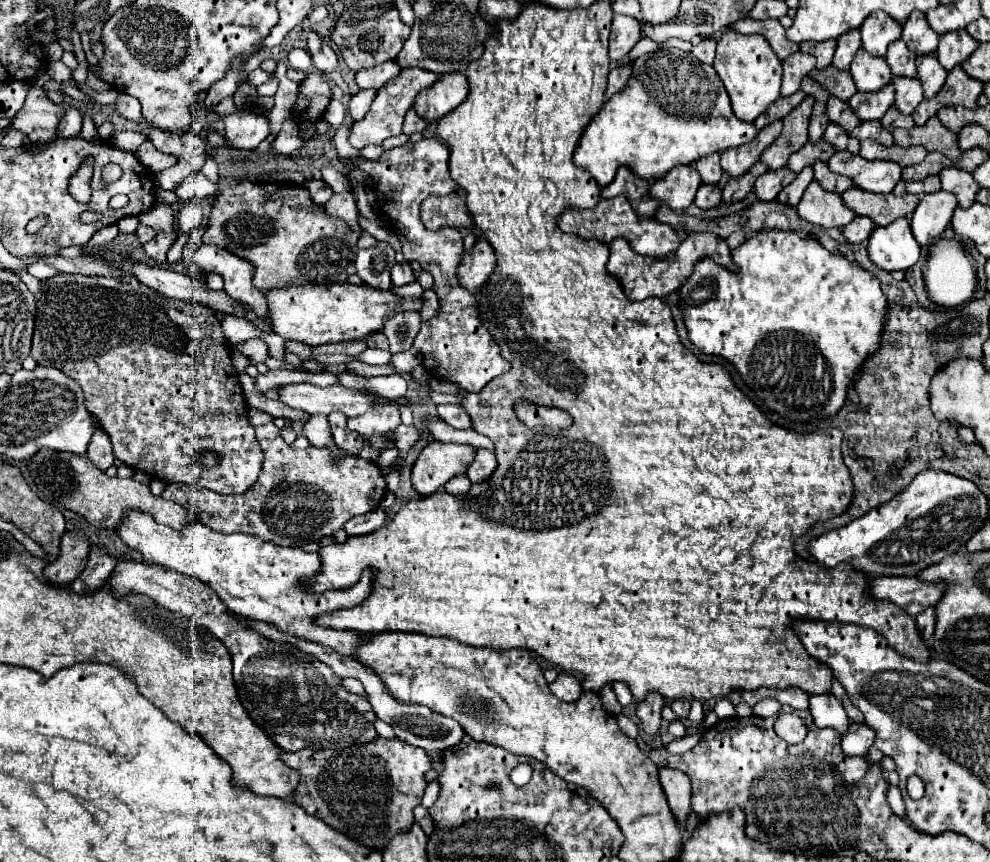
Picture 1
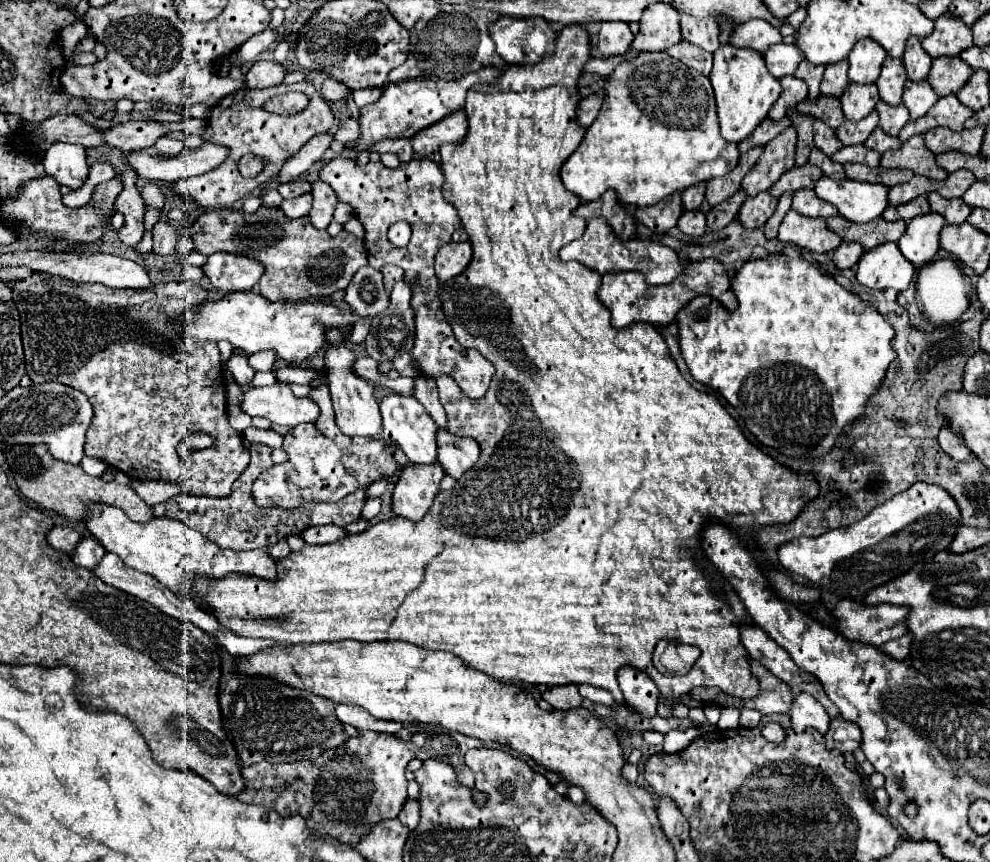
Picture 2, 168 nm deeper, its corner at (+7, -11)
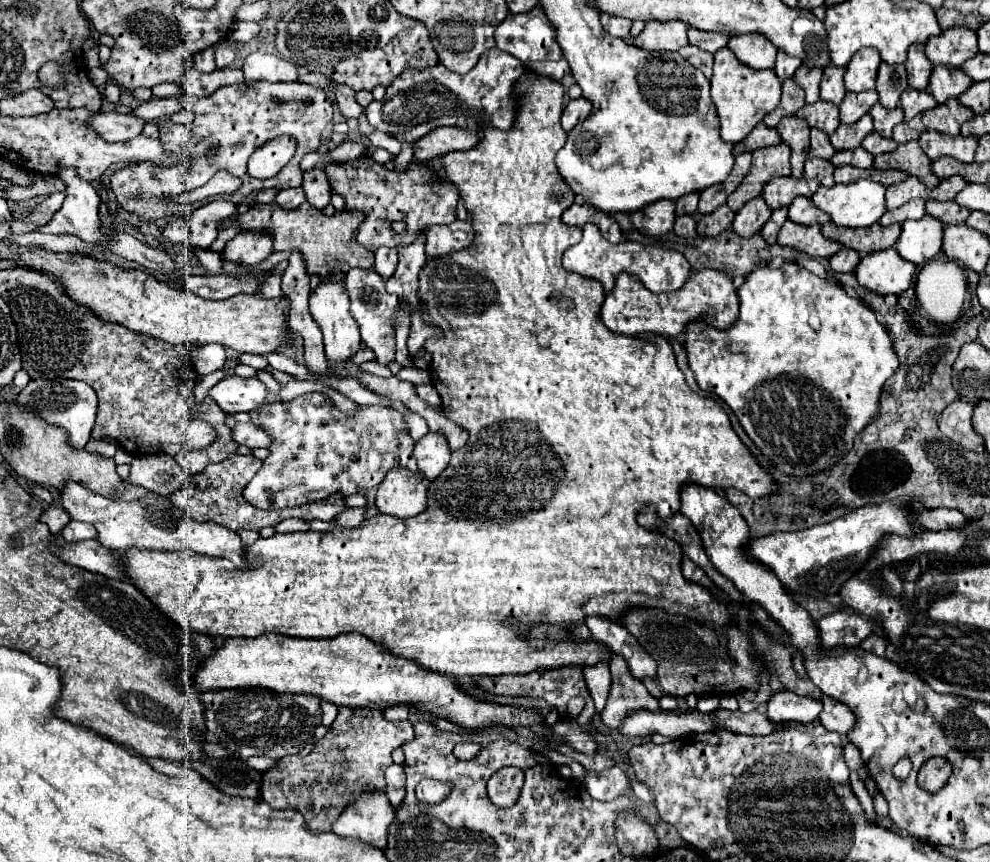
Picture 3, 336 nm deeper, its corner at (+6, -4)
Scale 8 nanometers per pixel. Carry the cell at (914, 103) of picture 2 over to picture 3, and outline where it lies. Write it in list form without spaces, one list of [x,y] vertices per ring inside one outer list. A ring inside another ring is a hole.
[[[904,89],[900,97],[900,107],[904,109],[904,121],[910,121],[918,113],[924,113],[932,107],[936,107],[936,101],[928,91],[916,91],[916,89]]]

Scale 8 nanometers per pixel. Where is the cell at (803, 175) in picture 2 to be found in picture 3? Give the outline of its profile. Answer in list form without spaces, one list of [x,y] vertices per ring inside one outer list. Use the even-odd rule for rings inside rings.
[[[774,177],[766,187],[764,187],[764,201],[766,205],[776,211],[780,207],[788,207],[798,195],[812,197],[816,193],[818,181],[808,181],[808,179],[794,179],[794,177]]]

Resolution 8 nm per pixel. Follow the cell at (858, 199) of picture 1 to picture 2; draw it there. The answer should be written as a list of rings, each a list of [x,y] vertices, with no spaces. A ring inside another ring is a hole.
[[[831,216],[827,218],[827,226],[839,234],[843,240],[859,242],[865,250],[871,250],[885,242],[897,242],[905,232],[905,220],[887,222],[881,216],[867,222],[867,224],[851,224],[851,220],[843,220],[843,216]]]

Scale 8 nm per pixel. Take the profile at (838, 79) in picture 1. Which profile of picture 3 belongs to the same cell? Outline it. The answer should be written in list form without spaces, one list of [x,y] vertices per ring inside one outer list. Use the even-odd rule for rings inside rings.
[[[818,101],[814,105],[804,105],[798,113],[800,119],[808,121],[810,127],[816,127],[820,131],[824,131],[826,135],[832,135],[836,131],[836,127],[840,125],[838,119],[838,107],[826,101]]]

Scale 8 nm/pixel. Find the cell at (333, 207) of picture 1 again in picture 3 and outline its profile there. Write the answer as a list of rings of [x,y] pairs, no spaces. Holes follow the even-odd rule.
[[[322,167],[304,171],[302,189],[306,193],[308,203],[314,205],[316,209],[324,209],[330,203],[330,185],[328,185],[328,177]]]

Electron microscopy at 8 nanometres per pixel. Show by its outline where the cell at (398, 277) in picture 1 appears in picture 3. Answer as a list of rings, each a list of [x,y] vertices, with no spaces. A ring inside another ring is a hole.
[[[380,247],[380,249],[376,249],[374,257],[376,257],[376,261],[374,261],[374,269],[376,269],[376,273],[380,273],[384,279],[388,279],[388,277],[394,273],[396,265],[398,265],[396,249]]]

